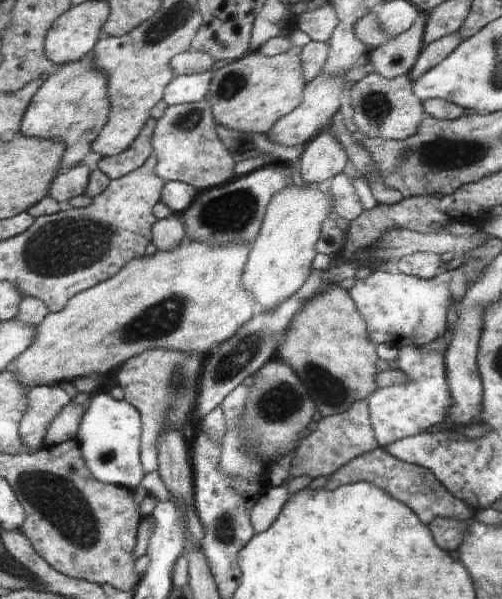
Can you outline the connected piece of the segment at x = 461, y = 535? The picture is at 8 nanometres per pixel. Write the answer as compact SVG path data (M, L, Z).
M439 517L431 520L428 524L432 532L435 544L443 550L451 551L460 547L468 533L469 522L453 517Z

